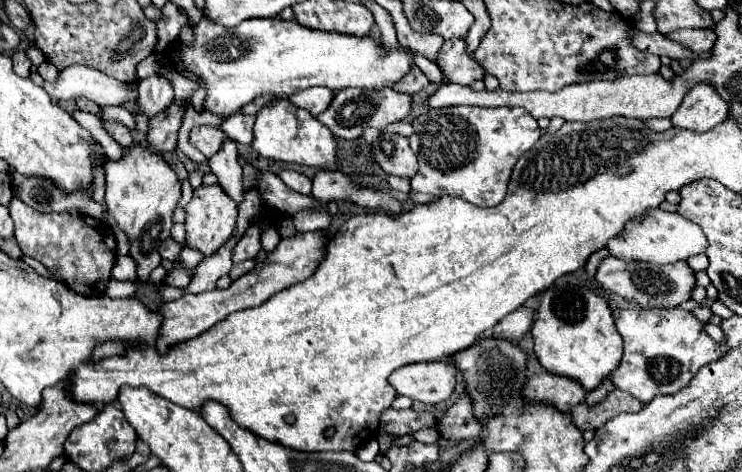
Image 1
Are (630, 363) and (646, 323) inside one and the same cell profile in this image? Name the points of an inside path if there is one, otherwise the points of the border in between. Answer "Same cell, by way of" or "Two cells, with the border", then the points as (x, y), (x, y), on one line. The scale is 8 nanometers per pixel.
Same cell, by way of (627, 354)

